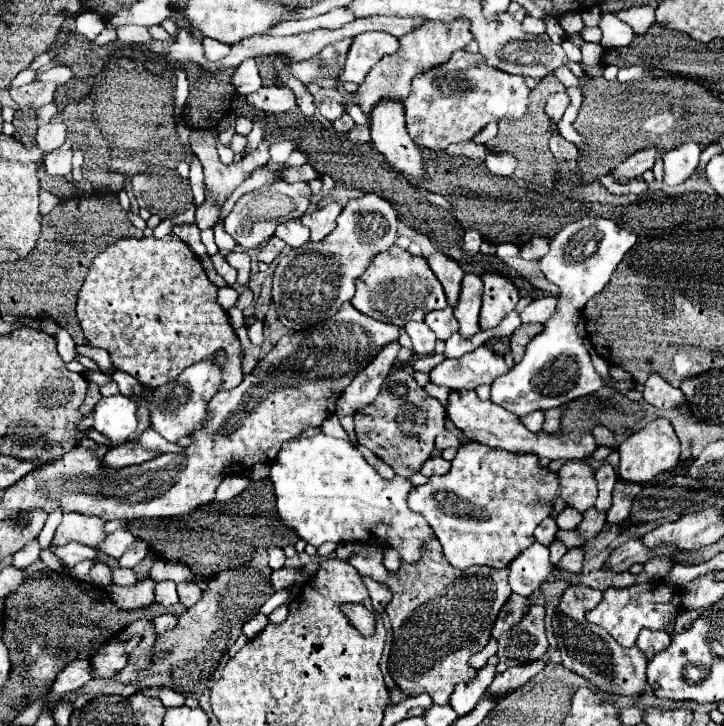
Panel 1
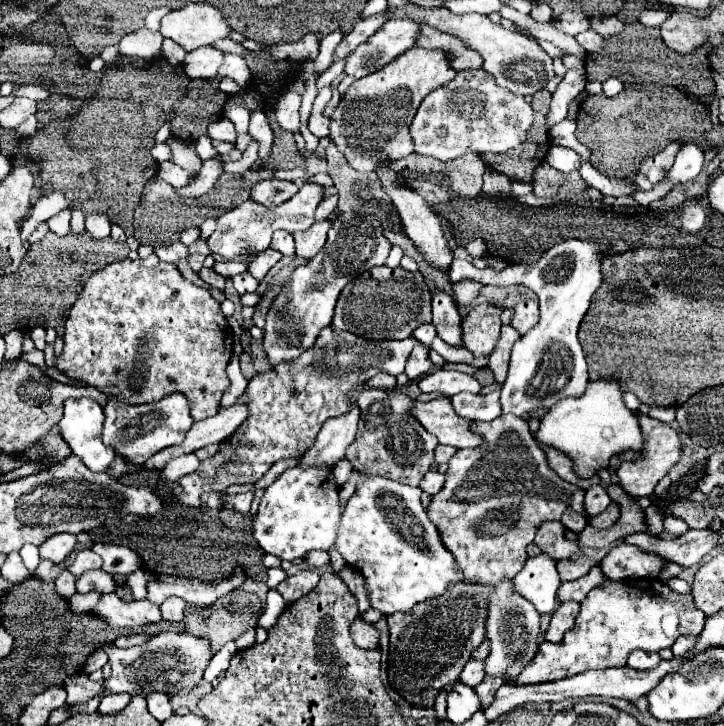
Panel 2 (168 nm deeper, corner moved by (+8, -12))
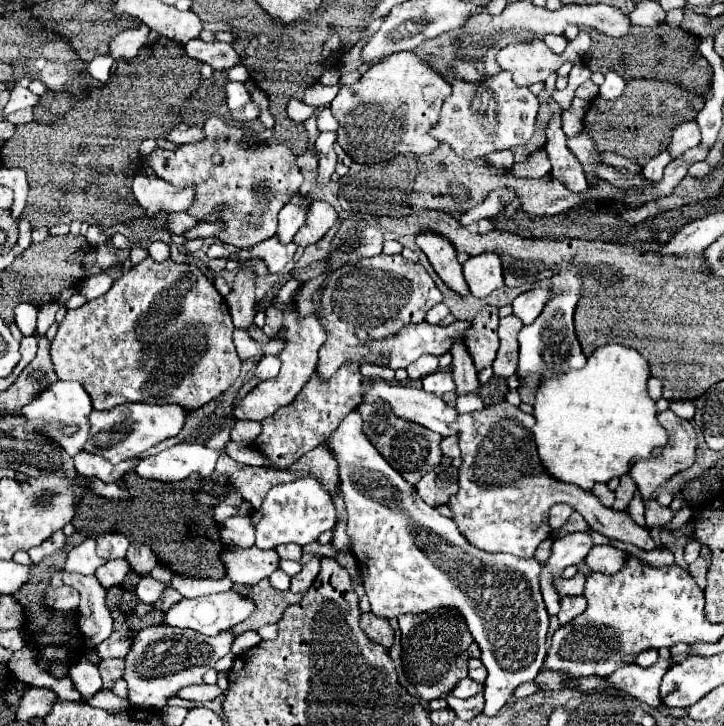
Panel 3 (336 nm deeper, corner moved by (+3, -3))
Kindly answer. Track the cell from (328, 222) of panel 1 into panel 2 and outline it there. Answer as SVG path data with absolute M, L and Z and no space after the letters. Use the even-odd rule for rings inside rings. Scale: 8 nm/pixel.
M320 220L320 222L314 222L308 230L296 232L294 234L296 256L302 256L306 260L314 258L322 250L322 246L326 242L326 234L328 234L330 226L332 226L330 220Z

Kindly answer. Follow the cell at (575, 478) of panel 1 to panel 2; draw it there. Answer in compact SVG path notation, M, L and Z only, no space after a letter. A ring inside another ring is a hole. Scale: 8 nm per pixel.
M570 508L568 512L564 512L564 516L562 516L560 522L562 522L568 530L572 530L572 532L582 532L584 526L586 526L586 516L584 516L584 514L578 514L578 512L574 512L574 510Z

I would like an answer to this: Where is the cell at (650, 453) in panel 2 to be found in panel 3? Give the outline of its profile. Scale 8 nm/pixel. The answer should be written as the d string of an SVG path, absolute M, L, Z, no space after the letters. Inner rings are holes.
M669 409L663 411L663 413L659 413L657 419L659 419L659 423L665 427L665 431L667 431L667 435L669 435L667 447L663 447L663 449L661 449L661 455L657 455L657 457L649 457L649 459L637 461L637 463L631 467L631 471L629 471L629 475L631 475L633 481L637 483L639 493L641 493L641 497L643 497L645 501L649 501L649 499L653 497L653 493L655 493L661 485L665 485L675 473L681 473L681 471L689 469L689 467L695 463L697 433L695 433L693 425L691 425L689 421L677 417L677 415L675 415L673 411L669 411Z

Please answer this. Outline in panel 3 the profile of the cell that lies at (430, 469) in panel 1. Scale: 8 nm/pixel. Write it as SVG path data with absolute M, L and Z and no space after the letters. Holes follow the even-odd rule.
M439 465L415 485L415 491L431 507L447 505L449 497L459 491L459 469L453 465Z

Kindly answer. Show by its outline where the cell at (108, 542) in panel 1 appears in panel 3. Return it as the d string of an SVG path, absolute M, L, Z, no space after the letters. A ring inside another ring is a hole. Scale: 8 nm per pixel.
M85 539L83 543L75 545L65 561L65 571L69 573L81 573L81 575L93 575L105 561L95 553L95 541Z

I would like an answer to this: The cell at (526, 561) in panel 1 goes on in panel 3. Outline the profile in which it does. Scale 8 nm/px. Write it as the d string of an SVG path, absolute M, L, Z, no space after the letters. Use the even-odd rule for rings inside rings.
M589 531L571 533L571 535L565 535L563 539L553 541L553 553L541 571L541 593L543 593L543 601L547 605L549 615L559 613L559 597L557 597L557 591L553 589L551 581L561 577L561 571L565 567L579 565L585 559L585 555L591 551L593 545L595 543L593 543Z

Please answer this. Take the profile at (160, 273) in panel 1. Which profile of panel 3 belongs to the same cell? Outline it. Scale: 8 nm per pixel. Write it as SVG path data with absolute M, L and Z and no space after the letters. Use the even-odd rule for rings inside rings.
M147 257L117 279L105 295L67 311L51 343L51 361L61 381L77 381L85 387L95 409L139 401L175 403L189 413L219 397L239 377L241 359L233 345L233 329L225 299L197 265L181 265L173 259L155 263Z

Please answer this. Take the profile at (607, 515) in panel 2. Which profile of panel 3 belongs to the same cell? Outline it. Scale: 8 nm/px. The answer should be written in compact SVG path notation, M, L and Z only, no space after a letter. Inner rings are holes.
M629 475L621 477L621 483L619 483L617 491L615 491L615 503L613 503L613 509L615 509L615 511L623 511L625 505L633 499L635 491L637 491L637 485L633 483L633 479L631 479Z

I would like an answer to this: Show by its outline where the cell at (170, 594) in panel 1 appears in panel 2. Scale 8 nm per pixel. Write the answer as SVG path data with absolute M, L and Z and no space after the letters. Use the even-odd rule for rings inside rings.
M114 592L104 594L102 602L94 610L100 618L104 618L108 624L120 626L120 628L136 628L152 622L162 620L162 612L158 604L152 604L150 600L132 600L124 602Z

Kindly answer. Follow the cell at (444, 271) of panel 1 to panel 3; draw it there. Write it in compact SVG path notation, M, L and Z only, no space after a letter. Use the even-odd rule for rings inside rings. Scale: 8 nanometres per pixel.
M457 343L453 345L451 355L453 355L451 373L453 373L453 381L457 381L457 395L477 393L479 391L477 369L473 365L473 359L467 353L467 347L463 343Z

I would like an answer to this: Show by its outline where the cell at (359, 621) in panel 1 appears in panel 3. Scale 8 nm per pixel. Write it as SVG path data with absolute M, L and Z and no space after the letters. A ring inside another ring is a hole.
M363 613L361 615L361 629L365 631L365 635L369 639L383 645L385 649L389 649L393 645L393 627L389 625L387 619L381 619L373 613Z

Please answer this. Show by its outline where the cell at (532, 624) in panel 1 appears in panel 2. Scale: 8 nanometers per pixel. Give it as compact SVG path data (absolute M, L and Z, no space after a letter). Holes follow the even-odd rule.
M486 676L486 678L482 680L482 684L478 684L478 686L474 688L474 690L478 692L480 700L482 700L482 708L492 702L496 690L498 690L502 684L504 684L504 680L496 680L496 676Z

